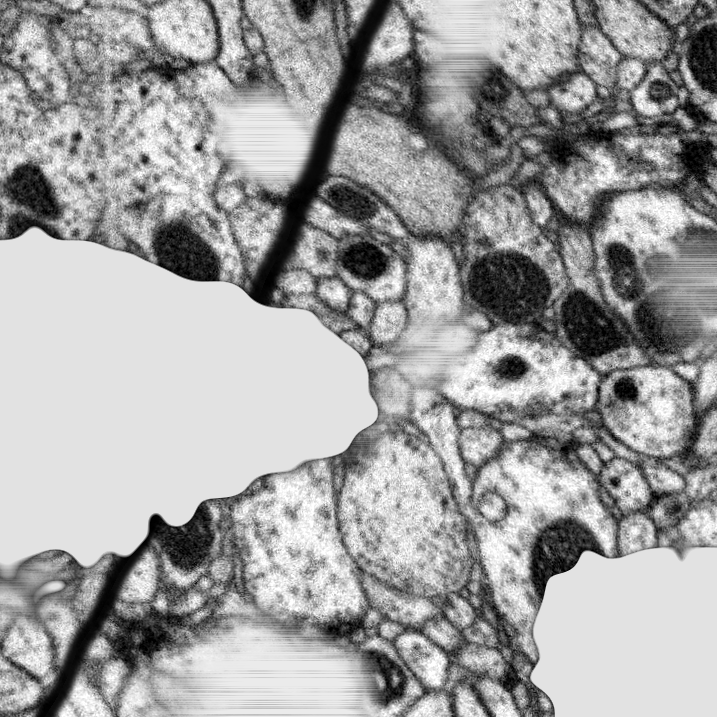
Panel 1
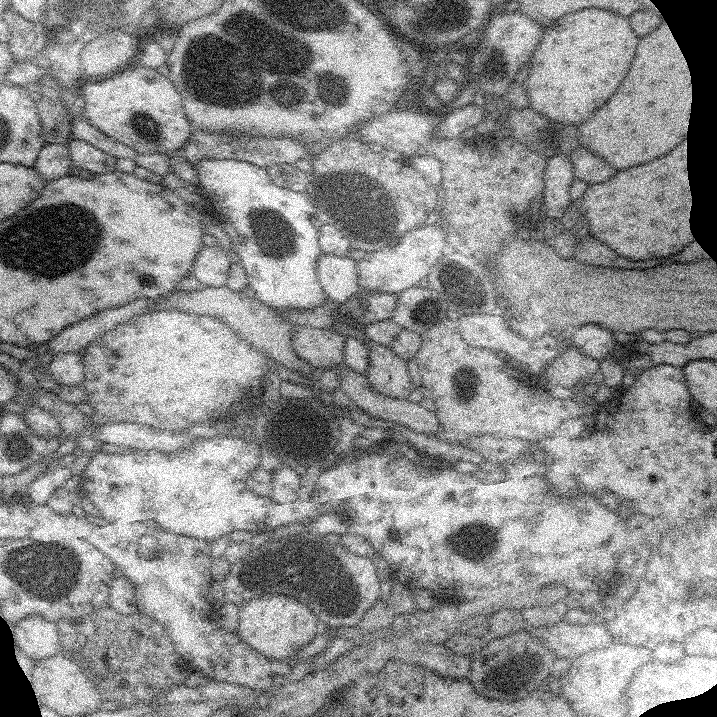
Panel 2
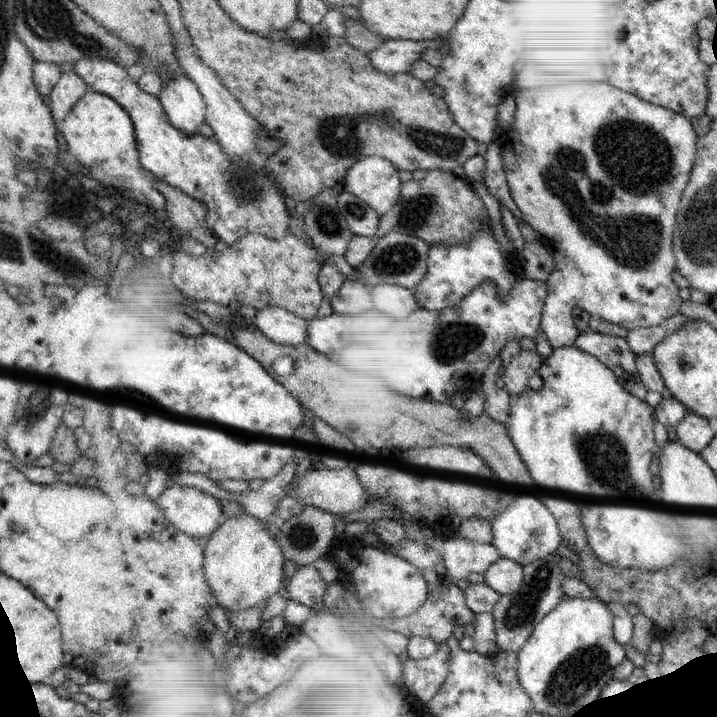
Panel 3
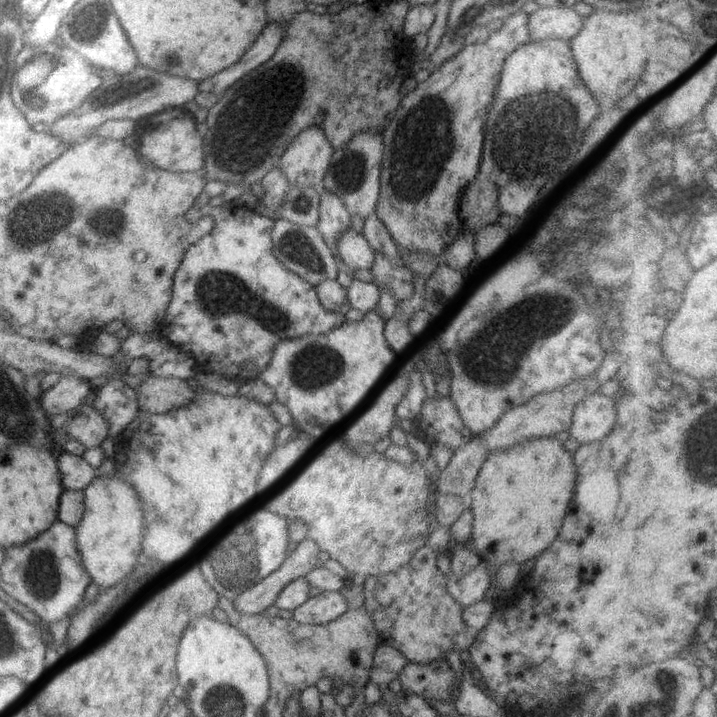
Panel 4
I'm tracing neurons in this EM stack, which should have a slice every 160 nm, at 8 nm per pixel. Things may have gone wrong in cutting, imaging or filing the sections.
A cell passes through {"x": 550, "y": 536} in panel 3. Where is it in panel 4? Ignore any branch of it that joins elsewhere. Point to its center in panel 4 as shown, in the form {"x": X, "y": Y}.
{"x": 240, "y": 545}

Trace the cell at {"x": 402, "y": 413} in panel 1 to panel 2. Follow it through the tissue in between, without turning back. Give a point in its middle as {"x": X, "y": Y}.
{"x": 324, "y": 348}

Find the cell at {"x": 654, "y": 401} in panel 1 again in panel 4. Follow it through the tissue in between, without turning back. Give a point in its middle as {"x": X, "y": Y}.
{"x": 21, "y": 498}

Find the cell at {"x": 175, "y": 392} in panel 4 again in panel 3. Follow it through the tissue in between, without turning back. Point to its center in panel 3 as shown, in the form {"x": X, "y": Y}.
{"x": 517, "y": 374}

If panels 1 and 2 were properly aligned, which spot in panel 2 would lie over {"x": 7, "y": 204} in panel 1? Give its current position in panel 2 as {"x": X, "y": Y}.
{"x": 707, "y": 619}

